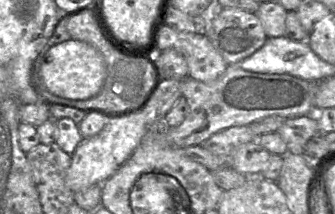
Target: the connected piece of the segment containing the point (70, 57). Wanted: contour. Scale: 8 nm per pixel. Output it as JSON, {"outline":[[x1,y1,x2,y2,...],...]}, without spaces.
{"outline":[[74,39,53,46,42,57,38,55,33,68,37,70,37,83,40,80,50,93,71,100,87,100,96,96,106,78,102,54,93,46]]}

